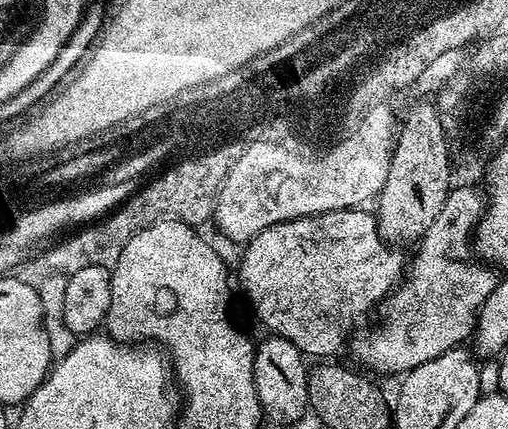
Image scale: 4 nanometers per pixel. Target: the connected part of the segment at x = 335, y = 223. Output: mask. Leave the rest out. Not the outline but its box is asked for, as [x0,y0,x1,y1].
[240,209,406,357]

